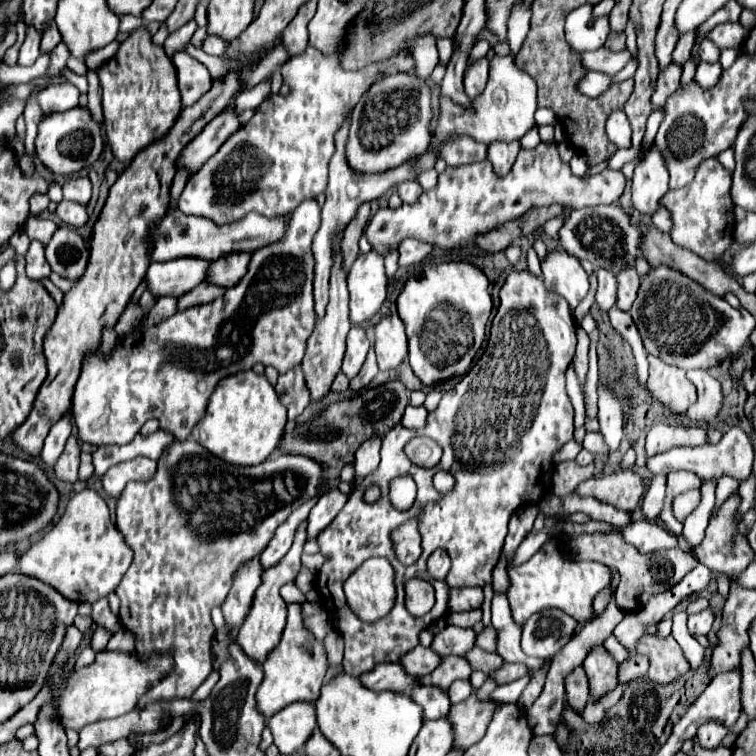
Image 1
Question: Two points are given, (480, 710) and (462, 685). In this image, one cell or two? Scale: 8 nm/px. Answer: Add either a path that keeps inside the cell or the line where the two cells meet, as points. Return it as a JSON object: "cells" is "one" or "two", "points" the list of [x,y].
{"cells":"two","points":[[451,704],[461,703],[462,701],[465,701],[466,699],[468,699],[468,697],[471,697],[473,695]]}

